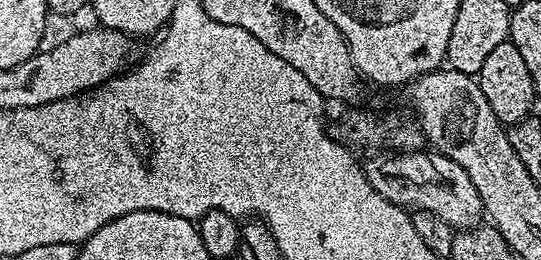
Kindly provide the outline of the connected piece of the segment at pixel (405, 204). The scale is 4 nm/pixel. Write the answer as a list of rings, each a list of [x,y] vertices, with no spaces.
[[[377,152],[369,156],[372,158],[368,162],[363,162],[364,177],[370,187],[382,195],[382,199],[405,211],[421,209],[433,213],[456,231],[478,225],[485,216],[484,204],[474,183],[470,183],[470,175],[466,175],[466,171],[462,171],[454,159],[443,157],[437,152],[426,152]]]

